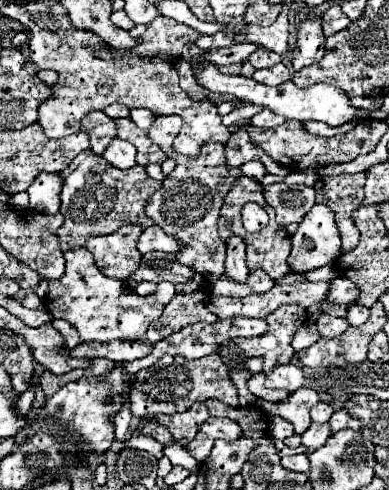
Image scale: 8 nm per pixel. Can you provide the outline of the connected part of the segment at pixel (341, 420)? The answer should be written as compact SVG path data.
M339 409L339 411L335 411L333 417L329 419L329 427L331 427L331 433L337 433L337 431L341 431L341 429L353 429L353 431L359 431L361 423L359 423L357 419L349 417L349 415L345 413L345 409Z

